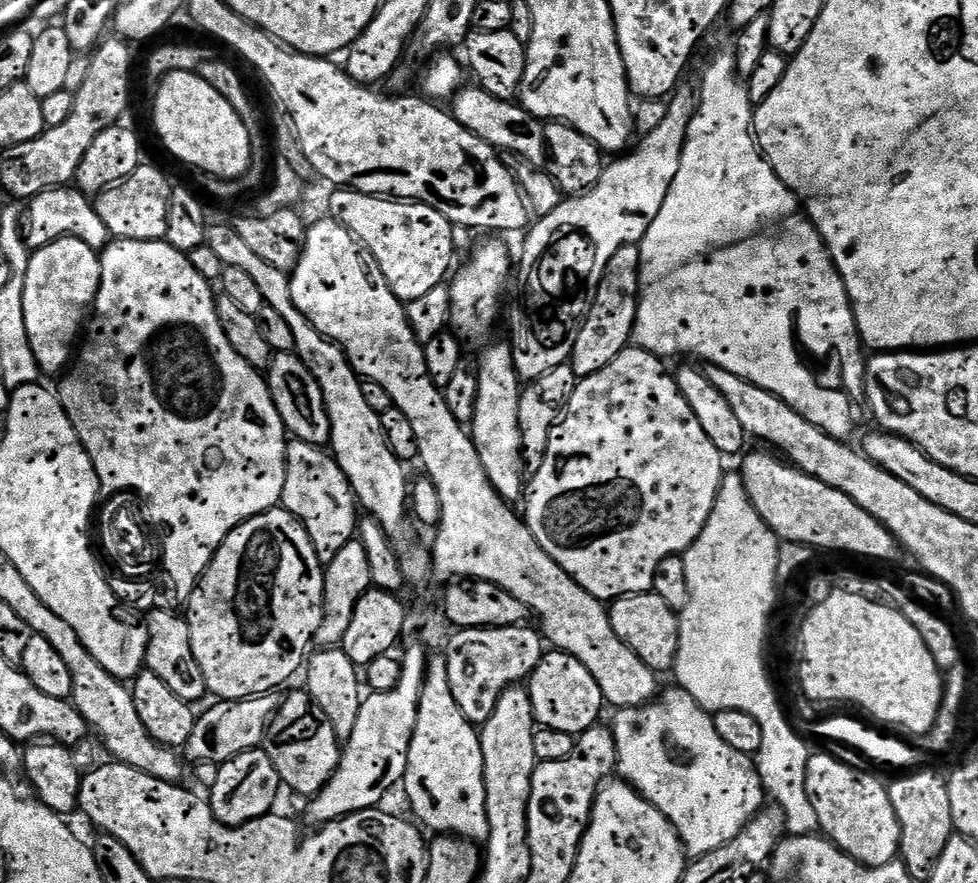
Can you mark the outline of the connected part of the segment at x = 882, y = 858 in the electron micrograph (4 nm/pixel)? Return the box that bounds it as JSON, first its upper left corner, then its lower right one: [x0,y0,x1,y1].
[806,755,900,866]

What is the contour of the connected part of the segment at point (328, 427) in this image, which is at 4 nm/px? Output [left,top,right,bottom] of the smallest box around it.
[266,352,332,445]

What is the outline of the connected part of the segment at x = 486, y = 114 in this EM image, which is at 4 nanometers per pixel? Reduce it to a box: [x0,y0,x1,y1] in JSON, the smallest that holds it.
[450,86,549,166]

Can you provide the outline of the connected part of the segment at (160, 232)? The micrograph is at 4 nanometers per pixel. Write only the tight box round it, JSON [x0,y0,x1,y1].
[94,162,173,242]

